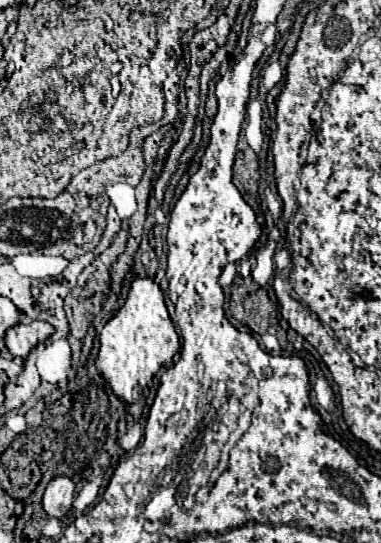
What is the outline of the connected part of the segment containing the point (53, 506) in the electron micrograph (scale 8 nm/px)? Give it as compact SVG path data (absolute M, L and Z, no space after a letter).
M55 477L43 495L43 509L49 517L63 517L73 507L75 485L69 477Z

